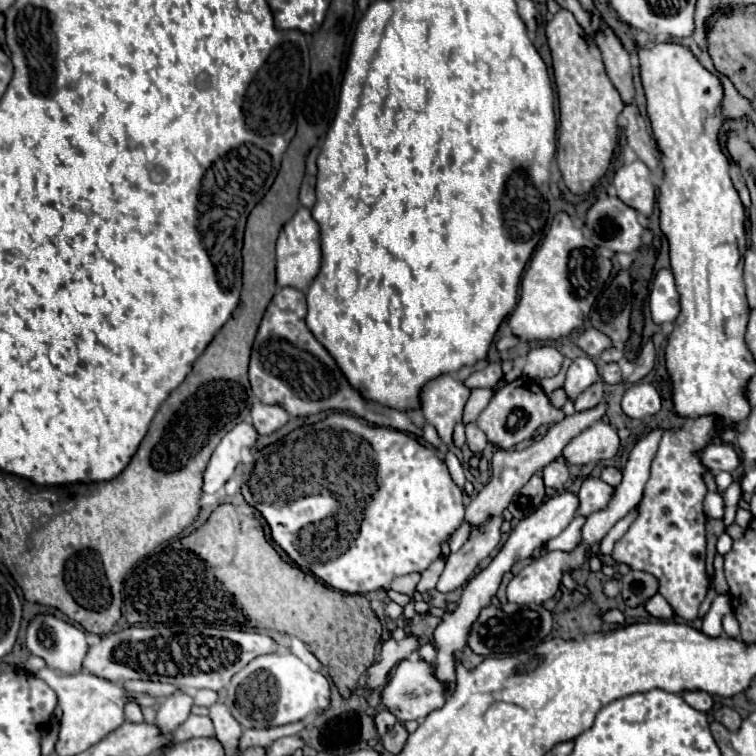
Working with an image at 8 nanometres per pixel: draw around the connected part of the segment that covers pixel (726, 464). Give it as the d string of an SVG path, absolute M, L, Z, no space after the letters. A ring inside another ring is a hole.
M709 444L701 450L699 454L703 466L707 466L713 472L721 472L721 470L735 470L739 464L739 458L735 454L735 450L731 446L723 446L723 444Z

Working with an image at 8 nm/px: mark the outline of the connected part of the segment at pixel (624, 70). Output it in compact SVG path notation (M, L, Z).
M603 24L603 42L607 42L607 46L603 46L601 56L603 56L603 64L609 72L613 86L619 90L621 98L633 98L635 88L633 88L631 74L629 74L629 68L631 68L629 54L619 42L619 38L613 34L613 30L607 28L605 24Z

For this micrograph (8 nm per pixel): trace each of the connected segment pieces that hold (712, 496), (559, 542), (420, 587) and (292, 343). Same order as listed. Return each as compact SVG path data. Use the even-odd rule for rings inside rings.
M709 492L703 500L703 510L711 518L723 518L723 498L717 492Z
M577 516L559 536L551 538L541 548L545 548L547 552L553 552L553 550L573 552L581 544L581 528L583 528L583 524L585 524L585 516Z
M437 558L437 560L421 574L421 580L419 580L419 584L417 584L415 590L417 590L419 594L425 594L425 592L433 590L435 584L437 584L437 580L439 580L439 574L443 572L443 566L445 566L445 560L443 560L443 558Z
M281 288L271 304L265 310L261 320L253 352L249 364L249 382L253 394L263 404L277 404L291 416L309 416L323 410L347 410L369 424L389 426L407 434L415 434L417 438L423 436L421 428L417 428L405 412L395 408L387 408L379 402L363 398L341 374L339 366L335 364L333 356L315 340L315 336L305 326L307 304L305 296L297 288ZM325 364L325 374L323 374Z

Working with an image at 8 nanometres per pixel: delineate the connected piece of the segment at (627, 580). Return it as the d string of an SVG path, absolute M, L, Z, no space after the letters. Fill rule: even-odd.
M631 570L621 578L621 594L629 608L643 606L657 592L659 592L659 580L649 572Z

